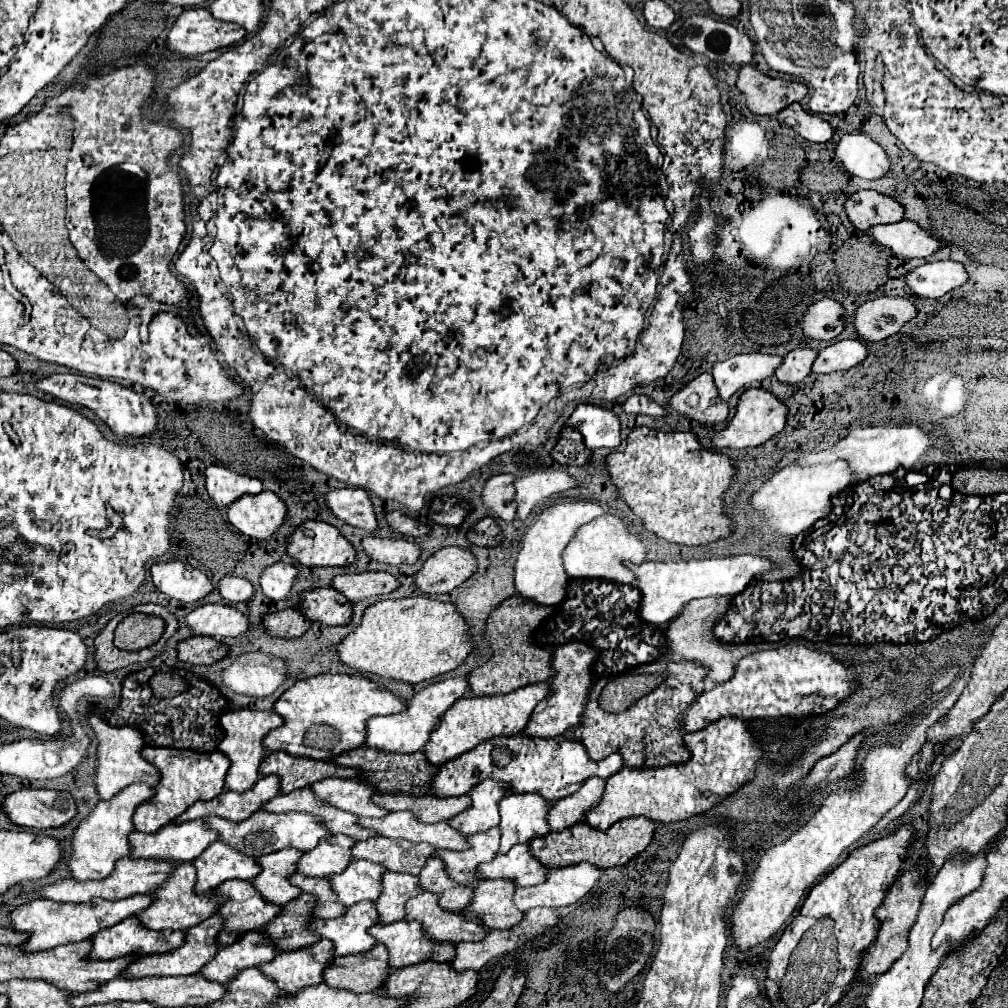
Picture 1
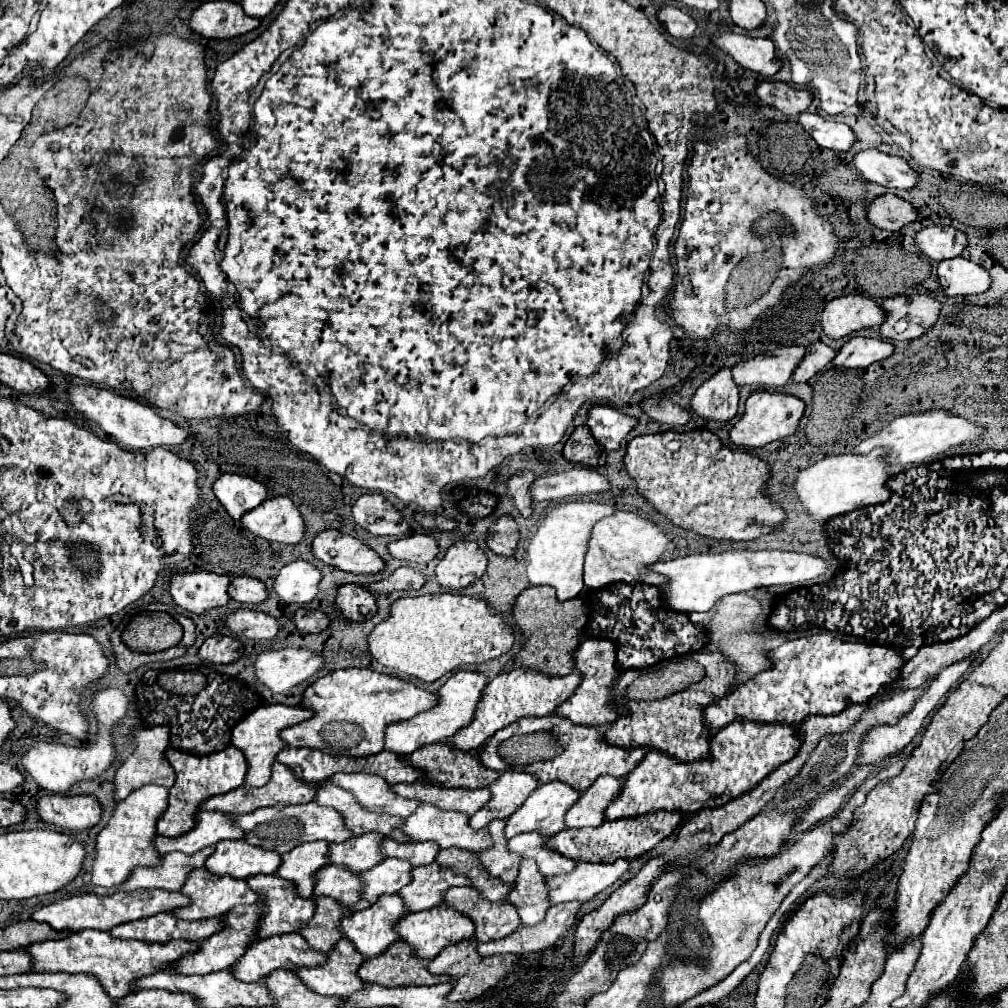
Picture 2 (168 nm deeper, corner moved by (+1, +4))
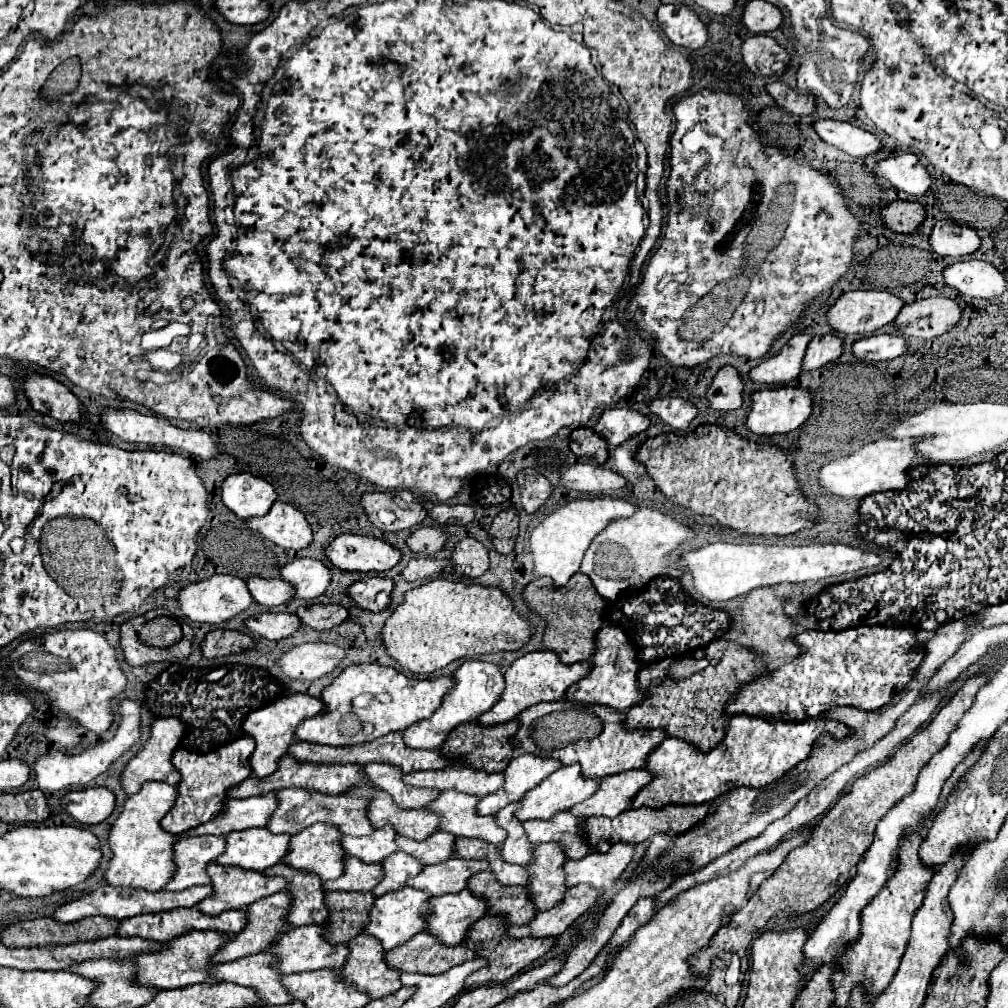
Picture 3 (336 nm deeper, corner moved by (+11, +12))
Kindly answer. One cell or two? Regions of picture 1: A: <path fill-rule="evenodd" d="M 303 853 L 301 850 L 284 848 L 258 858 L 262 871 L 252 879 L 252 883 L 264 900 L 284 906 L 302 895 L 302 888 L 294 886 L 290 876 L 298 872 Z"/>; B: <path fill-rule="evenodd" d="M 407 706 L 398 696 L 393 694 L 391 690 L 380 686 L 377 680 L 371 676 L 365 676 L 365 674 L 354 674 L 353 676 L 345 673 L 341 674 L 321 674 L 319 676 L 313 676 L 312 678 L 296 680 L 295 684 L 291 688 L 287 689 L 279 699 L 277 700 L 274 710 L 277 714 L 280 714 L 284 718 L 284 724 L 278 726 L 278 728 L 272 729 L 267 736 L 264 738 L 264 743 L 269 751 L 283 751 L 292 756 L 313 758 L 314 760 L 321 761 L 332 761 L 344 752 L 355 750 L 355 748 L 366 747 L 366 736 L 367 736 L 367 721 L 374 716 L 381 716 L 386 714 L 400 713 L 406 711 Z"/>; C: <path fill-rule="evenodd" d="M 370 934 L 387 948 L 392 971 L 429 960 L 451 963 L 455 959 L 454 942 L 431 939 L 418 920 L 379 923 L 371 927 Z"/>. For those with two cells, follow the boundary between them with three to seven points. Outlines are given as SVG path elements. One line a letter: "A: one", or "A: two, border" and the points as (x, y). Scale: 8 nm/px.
A: one
B: one
C: one

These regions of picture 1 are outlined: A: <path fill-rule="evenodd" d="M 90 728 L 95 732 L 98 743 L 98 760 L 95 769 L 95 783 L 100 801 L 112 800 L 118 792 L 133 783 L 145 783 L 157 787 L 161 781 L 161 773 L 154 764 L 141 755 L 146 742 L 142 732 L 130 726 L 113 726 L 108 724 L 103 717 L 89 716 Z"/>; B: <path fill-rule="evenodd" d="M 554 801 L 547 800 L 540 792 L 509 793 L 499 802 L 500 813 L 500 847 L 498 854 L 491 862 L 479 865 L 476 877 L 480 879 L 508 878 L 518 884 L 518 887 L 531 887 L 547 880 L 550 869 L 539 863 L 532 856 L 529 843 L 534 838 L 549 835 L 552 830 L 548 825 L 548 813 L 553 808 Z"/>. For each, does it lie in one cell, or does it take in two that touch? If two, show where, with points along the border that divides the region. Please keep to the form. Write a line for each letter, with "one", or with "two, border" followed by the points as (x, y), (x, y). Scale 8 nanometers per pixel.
A: one
B: two, border (528, 843), (515, 843), (507, 851), (498, 853)

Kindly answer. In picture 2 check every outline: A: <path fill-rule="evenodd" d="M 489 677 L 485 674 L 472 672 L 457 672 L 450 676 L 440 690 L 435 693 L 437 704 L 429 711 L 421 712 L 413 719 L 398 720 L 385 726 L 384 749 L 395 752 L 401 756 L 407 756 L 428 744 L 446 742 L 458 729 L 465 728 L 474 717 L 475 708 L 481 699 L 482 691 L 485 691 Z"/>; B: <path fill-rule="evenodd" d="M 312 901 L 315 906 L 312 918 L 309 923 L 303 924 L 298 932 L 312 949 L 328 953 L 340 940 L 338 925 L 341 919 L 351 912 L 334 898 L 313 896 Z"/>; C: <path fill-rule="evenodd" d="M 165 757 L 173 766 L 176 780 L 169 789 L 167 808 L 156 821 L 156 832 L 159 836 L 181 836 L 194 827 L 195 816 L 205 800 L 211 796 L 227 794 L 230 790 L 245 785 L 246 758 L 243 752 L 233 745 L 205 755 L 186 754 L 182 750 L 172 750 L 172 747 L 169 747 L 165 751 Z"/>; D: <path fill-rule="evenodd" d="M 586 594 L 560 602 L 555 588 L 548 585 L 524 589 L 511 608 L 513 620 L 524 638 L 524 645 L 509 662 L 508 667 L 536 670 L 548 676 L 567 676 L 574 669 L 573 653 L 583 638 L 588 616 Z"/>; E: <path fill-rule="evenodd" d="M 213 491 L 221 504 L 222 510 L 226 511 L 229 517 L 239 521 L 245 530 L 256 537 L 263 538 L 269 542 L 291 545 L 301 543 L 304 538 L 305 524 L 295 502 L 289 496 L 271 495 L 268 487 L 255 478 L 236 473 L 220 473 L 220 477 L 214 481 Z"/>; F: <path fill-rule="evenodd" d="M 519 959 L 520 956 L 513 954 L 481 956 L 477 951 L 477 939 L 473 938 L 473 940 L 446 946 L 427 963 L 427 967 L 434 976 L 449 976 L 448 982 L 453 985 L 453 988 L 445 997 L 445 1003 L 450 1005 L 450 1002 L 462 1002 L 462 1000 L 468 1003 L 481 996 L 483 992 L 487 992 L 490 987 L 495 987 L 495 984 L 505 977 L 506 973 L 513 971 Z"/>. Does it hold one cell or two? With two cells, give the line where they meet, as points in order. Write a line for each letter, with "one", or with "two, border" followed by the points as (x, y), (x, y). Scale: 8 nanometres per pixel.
A: one
B: one
C: one
D: one
E: two, border (270, 494), (255, 507), (246, 511), (239, 518), (239, 521)
F: one

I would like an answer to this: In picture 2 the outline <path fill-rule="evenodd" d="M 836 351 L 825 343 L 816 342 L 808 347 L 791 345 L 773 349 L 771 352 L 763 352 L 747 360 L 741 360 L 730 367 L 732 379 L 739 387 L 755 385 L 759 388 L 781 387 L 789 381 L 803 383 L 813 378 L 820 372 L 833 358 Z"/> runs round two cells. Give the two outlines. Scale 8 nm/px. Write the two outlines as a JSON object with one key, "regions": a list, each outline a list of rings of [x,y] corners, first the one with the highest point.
{"regions":[[[[820,341],[805,347],[805,357],[797,365],[791,382],[803,383],[810,380],[817,372],[829,365],[830,361],[833,361],[835,354],[834,349]]],[[[791,345],[773,349],[771,352],[763,352],[747,360],[741,360],[730,367],[732,379],[739,387],[755,385],[759,388],[781,387],[791,381],[797,365],[805,357],[805,347]]]]}

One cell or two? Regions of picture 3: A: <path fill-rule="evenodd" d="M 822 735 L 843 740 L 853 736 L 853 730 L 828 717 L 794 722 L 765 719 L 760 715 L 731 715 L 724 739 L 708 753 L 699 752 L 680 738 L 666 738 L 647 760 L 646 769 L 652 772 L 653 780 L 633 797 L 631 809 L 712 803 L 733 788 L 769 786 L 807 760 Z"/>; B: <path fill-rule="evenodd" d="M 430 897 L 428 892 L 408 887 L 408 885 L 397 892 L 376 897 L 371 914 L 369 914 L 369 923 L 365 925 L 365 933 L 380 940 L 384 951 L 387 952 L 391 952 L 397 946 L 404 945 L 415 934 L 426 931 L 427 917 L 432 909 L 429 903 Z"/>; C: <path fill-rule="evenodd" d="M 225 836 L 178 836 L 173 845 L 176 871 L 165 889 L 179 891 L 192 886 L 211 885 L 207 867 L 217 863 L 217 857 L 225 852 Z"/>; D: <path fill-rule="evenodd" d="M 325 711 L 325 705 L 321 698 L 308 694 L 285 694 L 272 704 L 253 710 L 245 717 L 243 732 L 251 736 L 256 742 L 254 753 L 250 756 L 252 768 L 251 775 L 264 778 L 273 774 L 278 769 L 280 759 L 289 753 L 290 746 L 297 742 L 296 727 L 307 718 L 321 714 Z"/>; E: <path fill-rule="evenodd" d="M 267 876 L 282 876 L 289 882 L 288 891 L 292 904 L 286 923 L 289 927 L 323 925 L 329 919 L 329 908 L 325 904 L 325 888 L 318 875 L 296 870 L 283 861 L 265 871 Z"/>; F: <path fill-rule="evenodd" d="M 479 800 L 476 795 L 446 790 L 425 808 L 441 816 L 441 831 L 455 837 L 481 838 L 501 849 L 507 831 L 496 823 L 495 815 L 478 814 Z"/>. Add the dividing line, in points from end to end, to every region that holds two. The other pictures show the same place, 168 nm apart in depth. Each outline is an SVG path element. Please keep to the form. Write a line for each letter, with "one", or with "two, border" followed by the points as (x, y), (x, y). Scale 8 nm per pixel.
A: one
B: one
C: one
D: one
E: one
F: one

